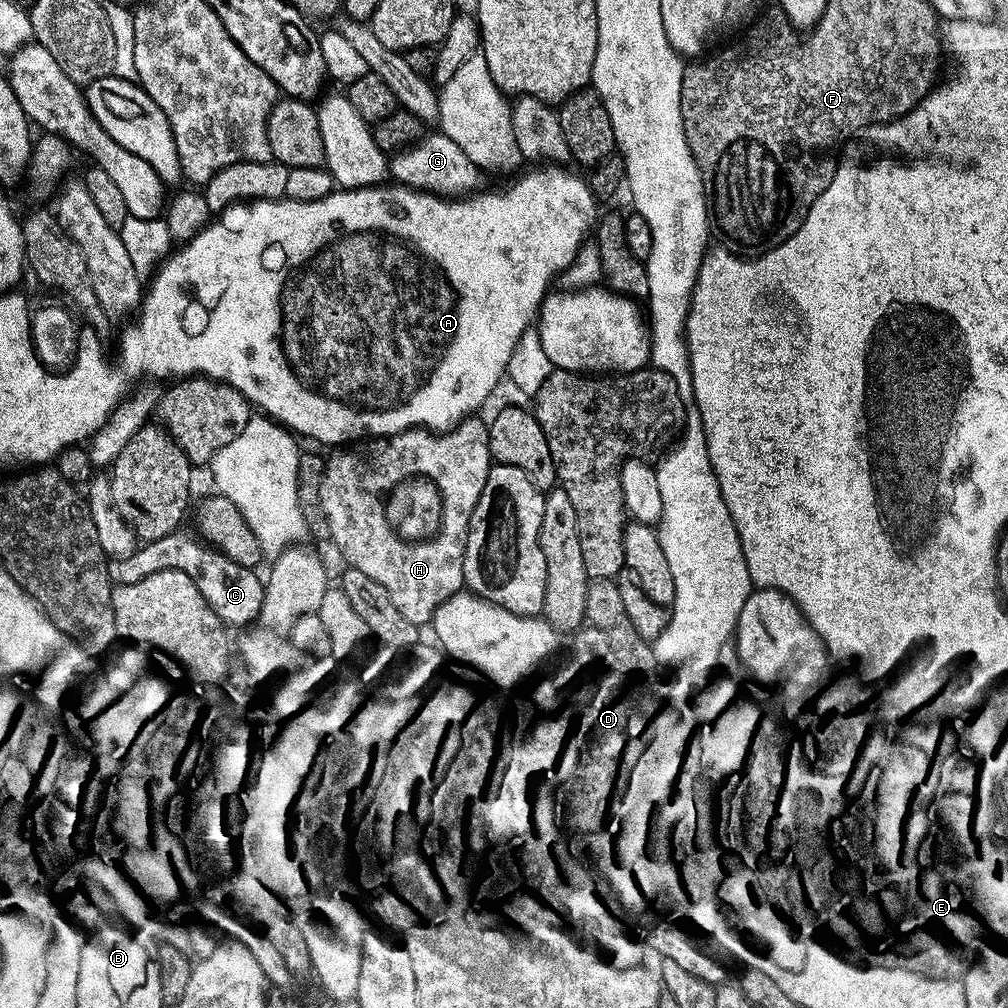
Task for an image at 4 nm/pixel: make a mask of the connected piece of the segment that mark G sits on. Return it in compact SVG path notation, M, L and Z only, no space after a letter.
M432 131L421 136L419 140L401 147L397 151L400 153L396 157L394 155L391 157L391 175L406 186L439 194L445 198L475 193L481 187L482 169L474 162L470 162L466 154L462 154L462 146L458 146L458 142L446 138L446 134L442 131Z

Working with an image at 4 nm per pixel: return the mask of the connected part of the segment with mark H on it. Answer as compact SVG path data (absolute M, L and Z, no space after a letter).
M465 418L455 428L441 433L427 428L407 428L405 432L399 432L393 436L365 438L333 451L336 453L332 457L329 455L326 460L325 474L321 484L322 510L325 511L326 519L330 522L330 534L334 538L334 544L340 547L341 554L348 559L347 567L362 570L362 574L367 574L370 578L374 578L374 582L386 586L386 594L390 594L390 599L394 602L394 606L398 606L398 611L410 622L421 626L431 625L432 616L438 610L438 606L446 602L446 598L450 598L455 592L465 587L464 551L470 518L474 514L474 506L478 506L478 498L486 486L488 471L494 463L488 445L489 425L484 420L482 422L476 419Z

